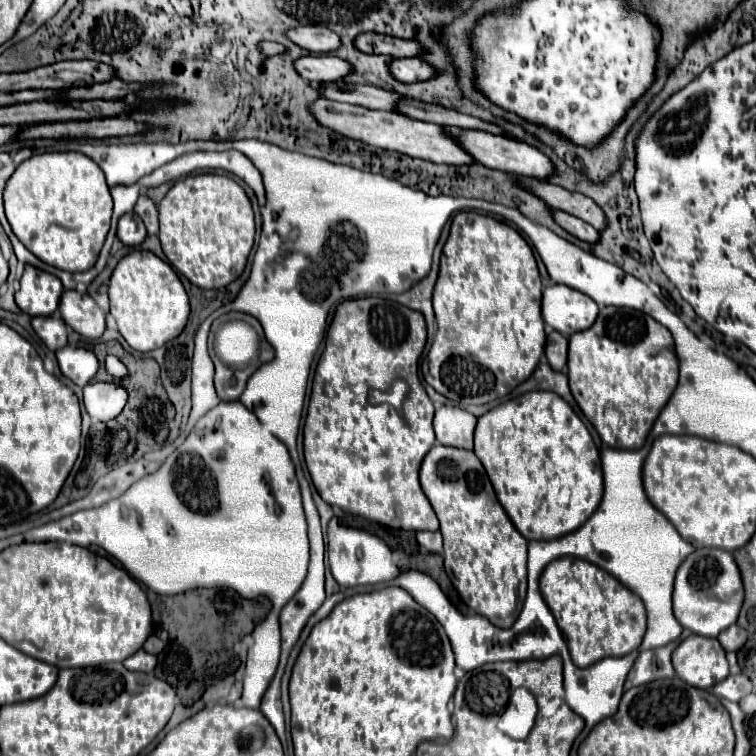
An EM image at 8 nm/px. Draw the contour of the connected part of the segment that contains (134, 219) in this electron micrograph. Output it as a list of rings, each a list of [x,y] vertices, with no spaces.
[[[125,214],[121,216],[119,220],[119,226],[117,226],[117,238],[125,244],[125,246],[139,246],[143,244],[147,236],[147,230],[141,222],[141,218],[137,214]]]

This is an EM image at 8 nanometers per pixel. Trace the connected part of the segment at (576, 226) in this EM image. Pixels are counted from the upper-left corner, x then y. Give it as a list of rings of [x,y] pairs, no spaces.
[[[555,210],[553,214],[555,214],[555,220],[557,220],[557,222],[559,222],[559,224],[569,232],[569,234],[577,236],[579,240],[589,242],[589,244],[597,244],[597,240],[601,238],[601,236],[599,236],[599,232],[597,232],[593,226],[585,224],[583,220],[573,218],[573,216],[569,216],[569,214],[561,212],[561,210]]]

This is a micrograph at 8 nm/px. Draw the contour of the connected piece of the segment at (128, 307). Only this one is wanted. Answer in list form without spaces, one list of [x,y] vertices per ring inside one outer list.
[[[133,250],[119,260],[109,282],[109,300],[121,336],[137,352],[151,352],[175,340],[189,320],[189,296],[179,276],[153,252]]]

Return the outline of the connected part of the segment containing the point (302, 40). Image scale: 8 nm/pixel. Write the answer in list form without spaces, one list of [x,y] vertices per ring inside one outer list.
[[[299,26],[289,32],[289,38],[311,52],[333,52],[341,46],[339,34],[325,26]]]

